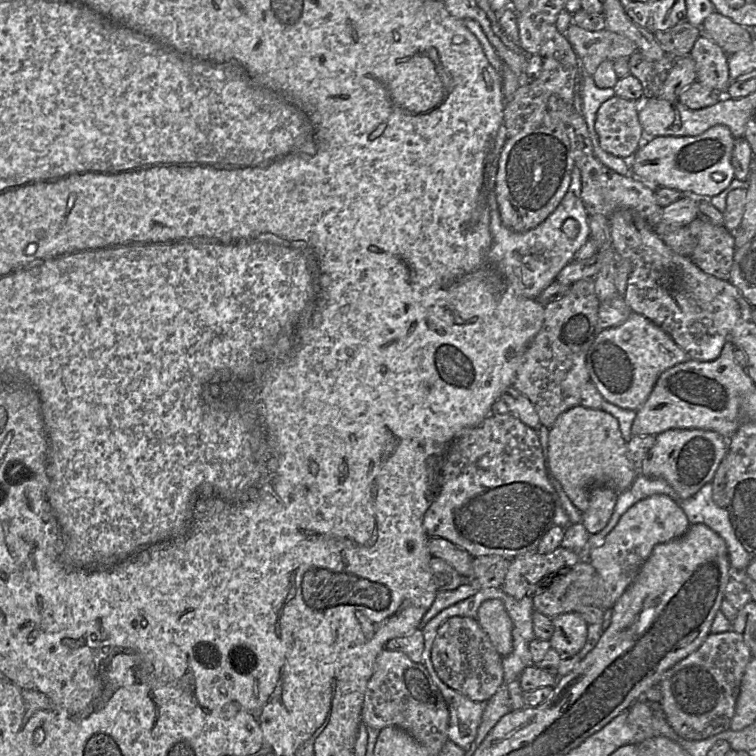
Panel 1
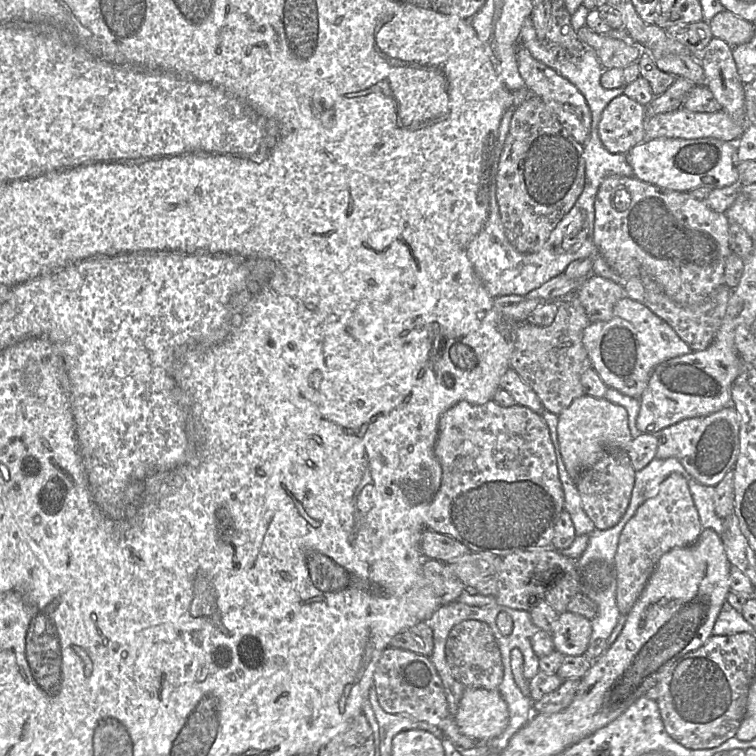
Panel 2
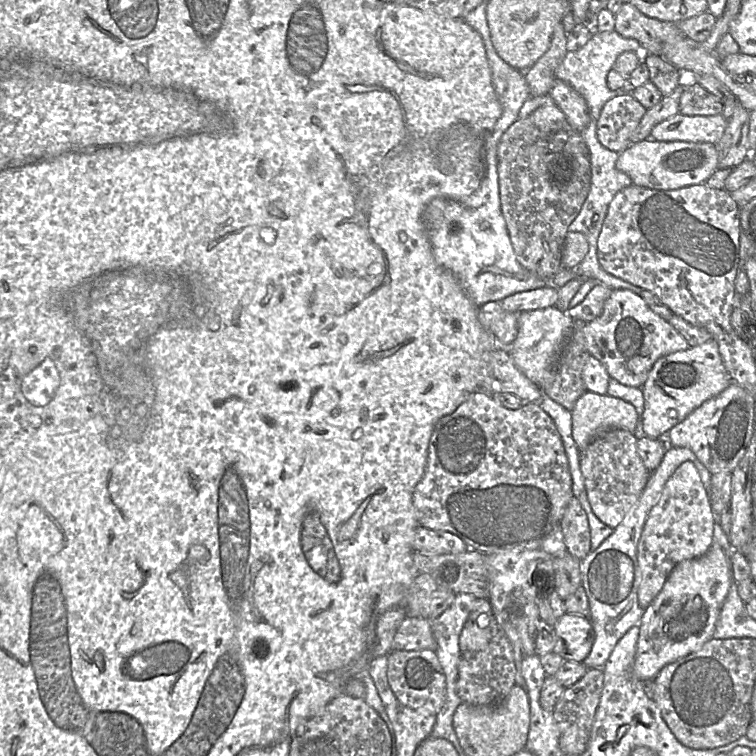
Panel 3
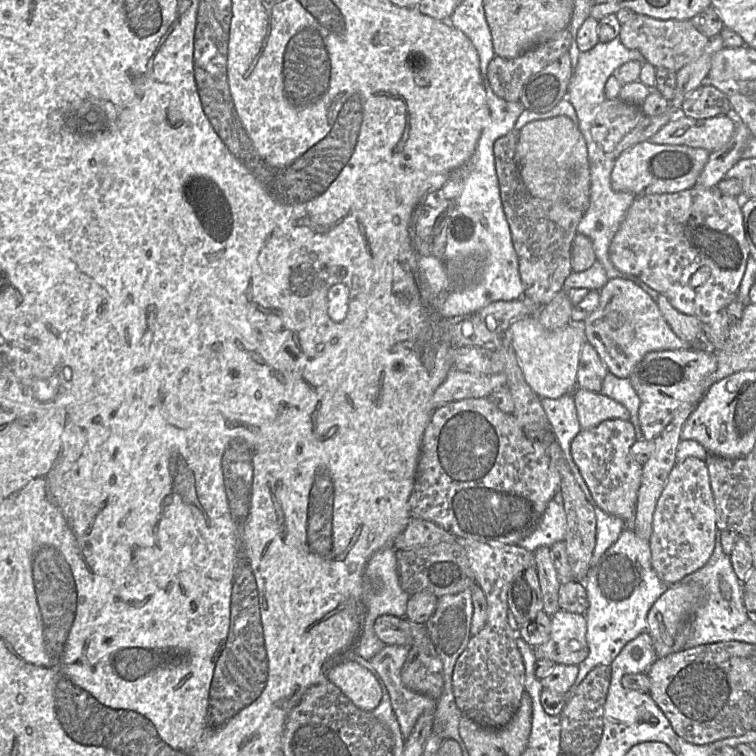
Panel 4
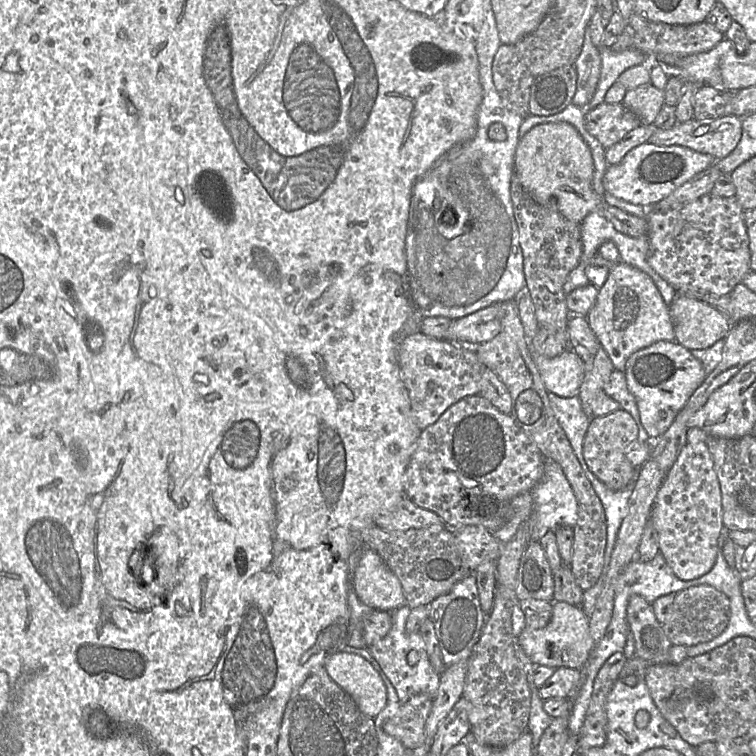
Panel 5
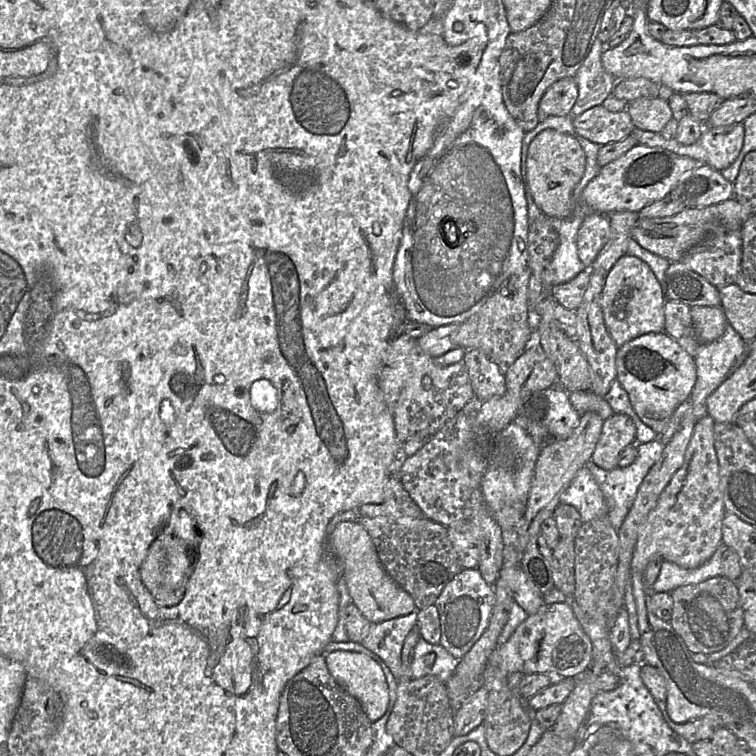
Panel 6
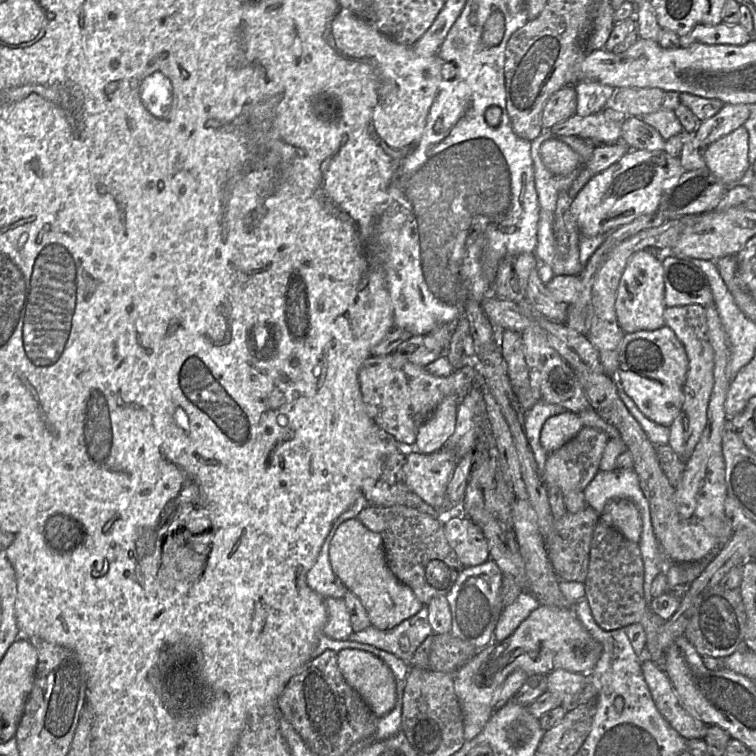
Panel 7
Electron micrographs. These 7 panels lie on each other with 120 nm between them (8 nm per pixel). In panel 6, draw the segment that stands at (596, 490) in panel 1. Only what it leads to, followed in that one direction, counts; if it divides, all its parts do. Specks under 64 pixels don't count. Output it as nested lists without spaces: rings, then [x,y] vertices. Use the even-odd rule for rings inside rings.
[[[615,413],[603,421],[601,436],[592,455],[592,461],[604,470],[619,467],[619,455],[636,442],[637,429],[632,418]]]

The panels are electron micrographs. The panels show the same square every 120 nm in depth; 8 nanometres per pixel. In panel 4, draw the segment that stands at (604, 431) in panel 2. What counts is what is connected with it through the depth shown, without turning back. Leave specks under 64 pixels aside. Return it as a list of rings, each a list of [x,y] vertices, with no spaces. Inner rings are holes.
[[[575,388],[575,405],[582,429],[590,429],[609,419],[630,420],[629,410],[606,395]]]

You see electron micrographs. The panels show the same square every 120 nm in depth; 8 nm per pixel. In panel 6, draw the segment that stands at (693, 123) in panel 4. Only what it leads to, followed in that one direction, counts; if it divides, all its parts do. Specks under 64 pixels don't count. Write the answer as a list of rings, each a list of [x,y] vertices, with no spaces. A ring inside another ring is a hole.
[[[742,123],[720,127],[704,124],[702,135],[691,145],[683,145],[677,140],[667,140],[659,132],[641,130],[636,127],[631,134],[638,144],[661,147],[722,171],[737,159],[744,143],[745,130]]]

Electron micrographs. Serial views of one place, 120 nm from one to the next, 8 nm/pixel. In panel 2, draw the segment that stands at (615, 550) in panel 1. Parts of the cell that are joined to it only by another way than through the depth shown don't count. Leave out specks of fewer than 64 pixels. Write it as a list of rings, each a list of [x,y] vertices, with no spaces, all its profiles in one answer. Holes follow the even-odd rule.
[[[671,474],[656,494],[645,501],[623,528],[615,555],[617,568],[616,604],[627,615],[640,596],[659,559],[673,548],[694,544],[703,531],[689,487],[688,476]]]

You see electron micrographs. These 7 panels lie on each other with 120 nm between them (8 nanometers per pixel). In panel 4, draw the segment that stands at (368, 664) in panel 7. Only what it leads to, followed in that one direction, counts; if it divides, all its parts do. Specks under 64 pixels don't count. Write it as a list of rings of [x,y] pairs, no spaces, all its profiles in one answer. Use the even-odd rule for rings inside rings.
[[[356,661],[337,663],[326,677],[364,711],[373,711],[382,700],[382,688],[377,678]]]

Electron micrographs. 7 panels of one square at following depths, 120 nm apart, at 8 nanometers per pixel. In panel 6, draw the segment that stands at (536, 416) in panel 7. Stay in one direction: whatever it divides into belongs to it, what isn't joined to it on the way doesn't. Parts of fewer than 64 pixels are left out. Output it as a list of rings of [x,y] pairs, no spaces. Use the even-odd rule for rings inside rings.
[[[556,384],[544,393],[548,400],[548,409],[545,418],[538,425],[547,428],[552,440],[567,439],[580,421],[580,415],[570,401],[569,392]]]

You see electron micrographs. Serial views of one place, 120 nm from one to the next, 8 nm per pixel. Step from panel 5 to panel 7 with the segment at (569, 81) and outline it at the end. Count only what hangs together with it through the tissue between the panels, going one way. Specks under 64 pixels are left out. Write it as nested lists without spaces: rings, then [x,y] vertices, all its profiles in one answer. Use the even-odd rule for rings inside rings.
[[[574,85],[560,88],[547,100],[542,112],[543,128],[551,128],[576,114],[577,95]]]

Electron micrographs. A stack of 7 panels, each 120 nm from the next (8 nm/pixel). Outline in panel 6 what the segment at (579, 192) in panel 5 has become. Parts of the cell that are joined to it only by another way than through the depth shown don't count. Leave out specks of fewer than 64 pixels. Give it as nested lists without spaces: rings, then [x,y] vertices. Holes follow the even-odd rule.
[[[546,129],[532,140],[527,152],[525,181],[535,204],[546,216],[566,218],[572,214],[572,192],[581,180],[585,166],[585,153],[570,135]],[[735,198],[704,208],[686,208],[682,212],[663,218],[639,218],[631,230],[631,236],[643,248],[666,258],[671,262],[679,262],[684,255],[709,233],[719,226],[742,228],[752,215],[748,208]]]

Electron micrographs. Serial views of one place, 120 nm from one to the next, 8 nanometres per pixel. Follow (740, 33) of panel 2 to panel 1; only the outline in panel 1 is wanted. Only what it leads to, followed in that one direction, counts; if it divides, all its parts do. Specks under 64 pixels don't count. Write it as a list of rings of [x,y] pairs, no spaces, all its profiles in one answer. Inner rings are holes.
[[[717,11],[704,20],[701,30],[727,55],[744,50],[751,43],[751,30]]]

